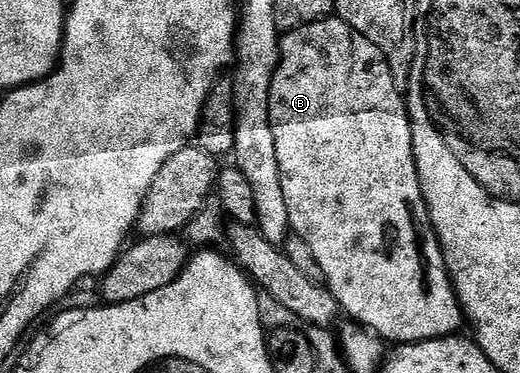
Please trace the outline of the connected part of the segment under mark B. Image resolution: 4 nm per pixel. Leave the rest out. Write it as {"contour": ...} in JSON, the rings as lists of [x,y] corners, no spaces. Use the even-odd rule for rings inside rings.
{"contour":[[[328,18],[325,20],[315,20],[311,24],[301,24],[292,27],[290,30],[284,31],[281,36],[281,47],[279,50],[279,63],[276,66],[275,72],[271,78],[271,90],[268,94],[269,100],[269,118],[271,119],[273,139],[277,148],[277,163],[280,166],[281,187],[285,194],[285,205],[288,211],[288,222],[290,231],[296,236],[305,238],[305,242],[309,242],[309,250],[313,250],[313,255],[316,256],[318,264],[323,271],[323,278],[327,288],[334,294],[339,303],[340,309],[344,313],[347,312],[354,323],[372,331],[376,336],[384,341],[400,344],[416,344],[419,340],[440,340],[443,336],[454,336],[460,331],[459,327],[464,327],[465,317],[463,307],[459,305],[459,299],[455,296],[455,289],[451,287],[451,275],[447,273],[447,263],[443,257],[443,248],[439,244],[439,237],[435,234],[435,229],[431,227],[431,215],[427,212],[427,206],[423,203],[423,191],[419,185],[419,171],[415,165],[415,151],[413,150],[413,134],[411,133],[411,118],[407,114],[407,106],[405,103],[404,93],[395,84],[395,79],[391,73],[391,67],[387,59],[383,57],[383,52],[376,44],[369,42],[369,38],[365,38],[359,32],[352,30],[345,21],[338,18]]]}

